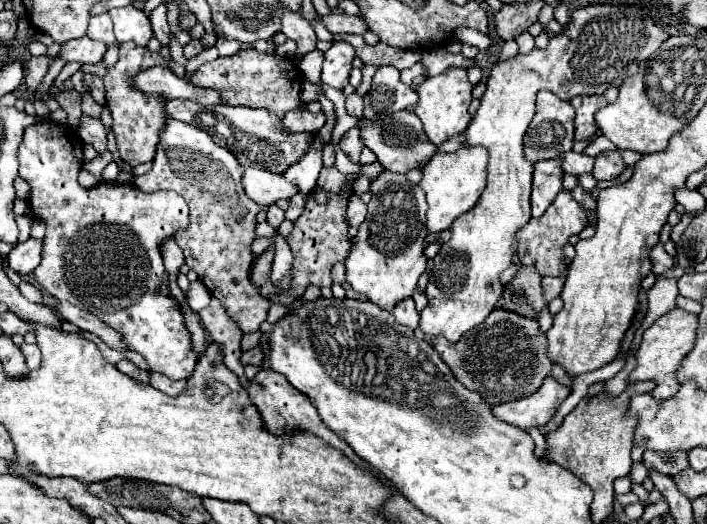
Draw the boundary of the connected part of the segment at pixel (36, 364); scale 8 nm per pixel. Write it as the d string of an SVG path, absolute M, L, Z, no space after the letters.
M23 343L21 345L21 351L27 359L27 367L33 371L33 369L39 369L41 367L41 351L37 345L29 345L29 343Z

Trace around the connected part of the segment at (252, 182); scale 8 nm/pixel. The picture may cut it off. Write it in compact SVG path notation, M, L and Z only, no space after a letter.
M247 167L243 175L245 193L259 205L271 205L279 199L291 199L299 193L299 187L289 183L283 175L275 175L271 171L259 167Z

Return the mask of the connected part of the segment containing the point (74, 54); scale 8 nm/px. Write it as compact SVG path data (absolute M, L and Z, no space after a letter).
M85 37L71 39L63 43L61 47L61 59L65 61L79 61L79 63L99 63L107 51L107 45L103 41L95 41Z

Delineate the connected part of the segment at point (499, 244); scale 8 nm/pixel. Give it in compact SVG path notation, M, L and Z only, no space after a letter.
M589 5L573 11L571 21L559 35L549 39L545 49L533 49L529 53L517 53L513 59L499 61L491 77L487 81L487 91L481 99L481 107L471 121L465 139L465 145L483 145L489 151L487 165L487 187L479 197L477 205L457 217L451 225L451 241L443 243L439 253L433 259L433 267L429 273L429 283L425 287L425 295L429 305L421 313L421 331L425 335L437 337L443 335L451 343L459 341L463 333L471 327L479 325L497 305L497 299L503 293L503 285L499 283L499 273L513 263L513 245L515 231L531 219L529 209L529 193L531 193L531 175L533 163L529 163L523 155L523 135L535 115L535 95L541 89L549 89L559 99L569 101L577 95L603 95L607 87L619 87L625 79L635 75L639 63L647 59L655 49L659 49L669 39L669 33L663 31L651 15L645 13L639 5Z

